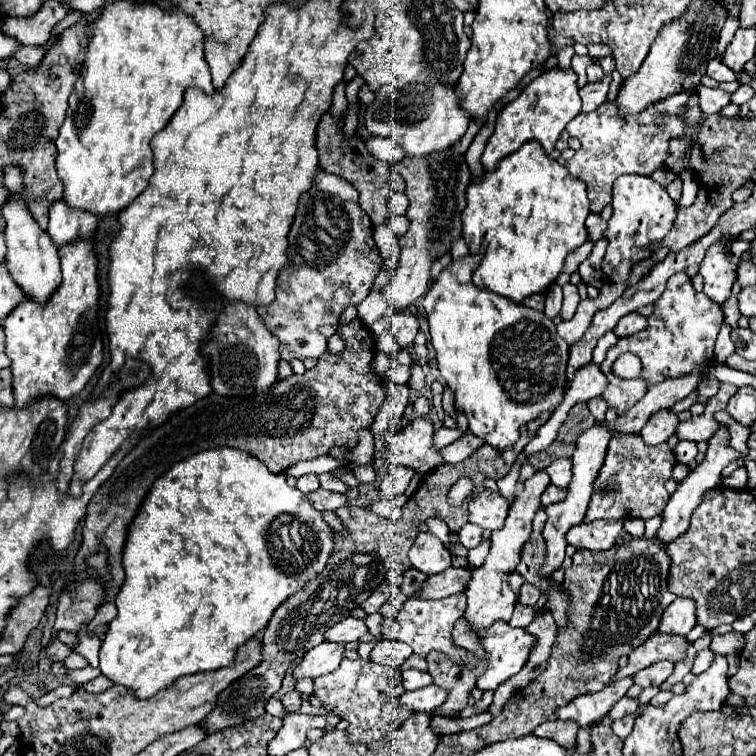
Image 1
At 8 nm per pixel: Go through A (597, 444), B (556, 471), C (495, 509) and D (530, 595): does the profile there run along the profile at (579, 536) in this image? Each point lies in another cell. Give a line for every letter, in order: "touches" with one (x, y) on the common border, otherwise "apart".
A: touches (570, 529)
B: apart
C: apart
D: apart

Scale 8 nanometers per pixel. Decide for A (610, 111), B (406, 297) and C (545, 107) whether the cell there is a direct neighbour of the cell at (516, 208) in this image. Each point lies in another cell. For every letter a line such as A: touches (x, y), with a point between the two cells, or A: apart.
A: touches (583, 184)
B: touches (464, 207)
C: touches (518, 149)

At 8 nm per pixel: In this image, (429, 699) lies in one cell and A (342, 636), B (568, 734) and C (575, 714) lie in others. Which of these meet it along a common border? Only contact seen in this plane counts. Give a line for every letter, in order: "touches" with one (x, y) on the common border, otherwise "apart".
A: apart
B: apart
C: apart

